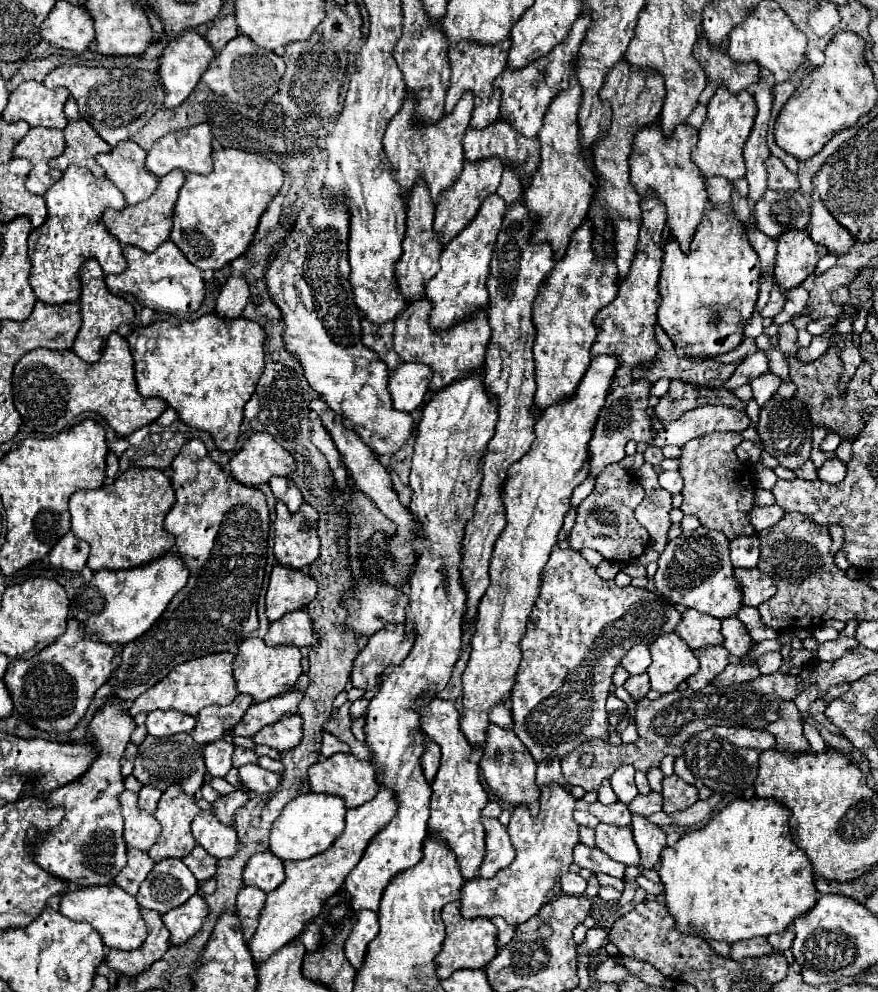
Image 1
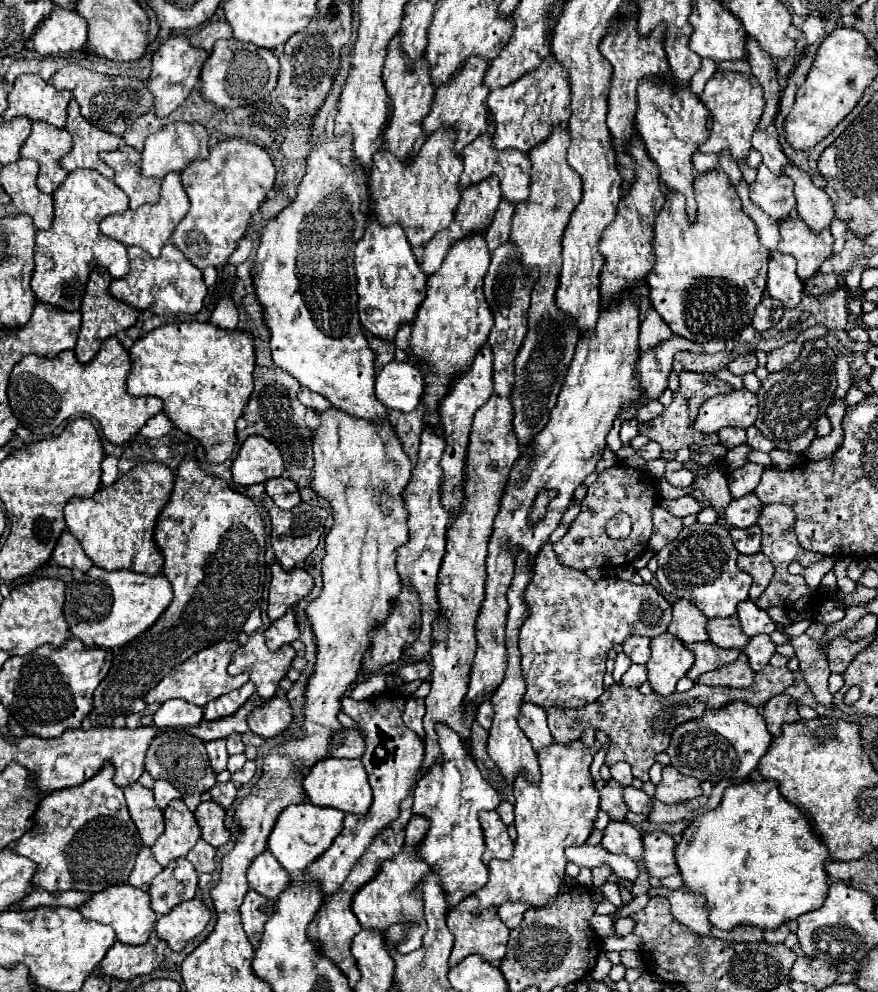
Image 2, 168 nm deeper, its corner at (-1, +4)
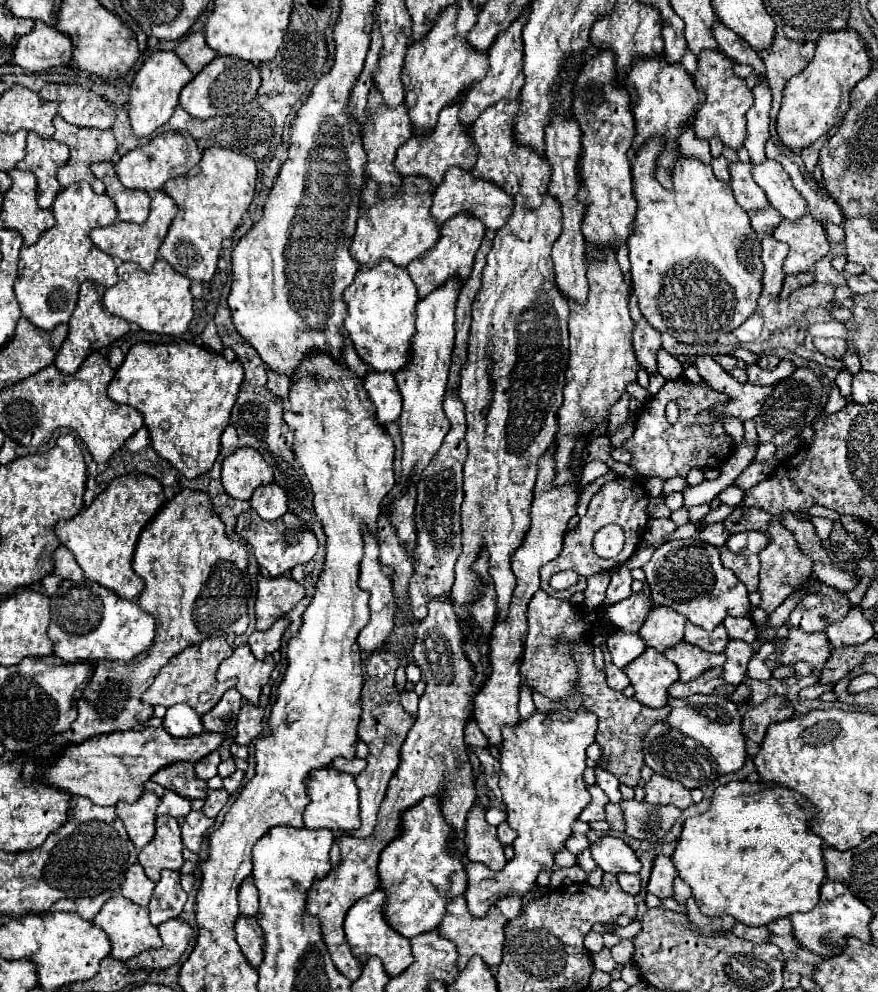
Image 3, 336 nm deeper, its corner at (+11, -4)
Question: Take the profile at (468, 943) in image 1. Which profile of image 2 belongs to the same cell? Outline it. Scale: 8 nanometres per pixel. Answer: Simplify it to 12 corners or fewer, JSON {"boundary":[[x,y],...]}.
{"boundary":[[468,896],[448,910],[450,968],[504,958],[510,930]]}

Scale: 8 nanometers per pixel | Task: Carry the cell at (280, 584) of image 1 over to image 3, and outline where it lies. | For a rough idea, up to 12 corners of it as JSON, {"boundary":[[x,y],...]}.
{"boundary":[[258,574],[256,630],[268,630],[304,598],[286,576]]}

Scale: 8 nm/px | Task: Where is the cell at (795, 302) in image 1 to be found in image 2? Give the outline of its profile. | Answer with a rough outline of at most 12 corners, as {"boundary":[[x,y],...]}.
{"boundary":[[770,254],[768,294],[798,306],[804,282],[792,256]]}

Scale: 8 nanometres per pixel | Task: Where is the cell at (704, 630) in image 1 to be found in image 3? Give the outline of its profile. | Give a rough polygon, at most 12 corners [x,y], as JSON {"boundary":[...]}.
{"boundary":[[656,606],[638,634],[650,648],[682,642],[686,618]]}

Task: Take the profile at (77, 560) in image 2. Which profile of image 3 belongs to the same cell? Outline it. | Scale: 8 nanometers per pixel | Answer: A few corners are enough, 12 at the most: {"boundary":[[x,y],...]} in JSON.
{"boundary":[[64,546],[54,552],[54,574],[84,580],[82,568]]}

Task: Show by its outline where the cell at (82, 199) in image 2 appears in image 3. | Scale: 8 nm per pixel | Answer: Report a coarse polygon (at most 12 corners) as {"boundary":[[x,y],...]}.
{"boundary":[[76,182],[56,226],[22,248],[14,294],[44,330],[68,324],[84,280],[118,282],[90,230],[116,204]]}

